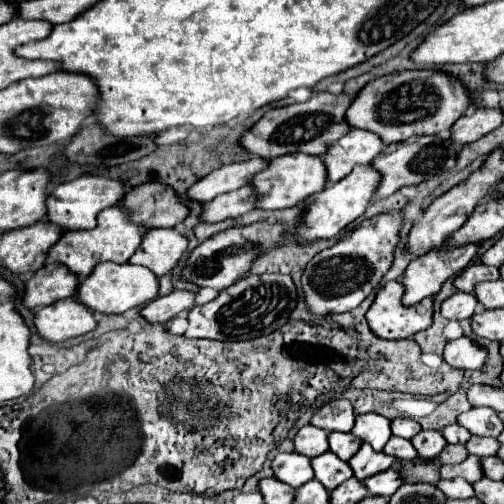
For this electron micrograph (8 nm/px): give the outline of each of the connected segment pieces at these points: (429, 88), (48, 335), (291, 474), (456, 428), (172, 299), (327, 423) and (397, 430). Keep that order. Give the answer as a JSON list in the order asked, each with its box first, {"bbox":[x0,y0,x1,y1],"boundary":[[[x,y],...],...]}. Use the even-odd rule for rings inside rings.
[{"bbox":[347,69,469,145],"boundary":[[[431,69],[399,71],[377,77],[359,91],[357,99],[347,109],[347,123],[351,127],[367,129],[379,135],[385,145],[391,145],[415,135],[447,133],[469,105],[469,89],[453,75]]]},{"bbox":[35,297,97,343],"boundary":[[[75,297],[61,299],[49,307],[35,311],[35,327],[39,335],[51,343],[85,335],[97,327],[95,313],[89,313]]]},{"bbox":[273,453,313,489],"boundary":[[[279,453],[273,459],[273,471],[275,471],[277,479],[281,479],[283,483],[287,483],[295,489],[305,485],[305,481],[313,479],[311,459],[301,457],[299,453]]]},{"bbox":[443,423,471,443],"boundary":[[[453,423],[443,431],[443,437],[447,439],[447,443],[465,443],[465,441],[469,441],[471,433],[463,425]]]},{"bbox":[141,289,195,323],"boundary":[[[175,289],[173,293],[165,295],[165,297],[157,297],[149,305],[145,305],[141,315],[153,323],[167,323],[169,319],[177,317],[179,313],[183,313],[191,307],[195,307],[195,293],[185,291],[185,289],[183,291]]]},{"bbox":[311,399,355,433],"boundary":[[[333,399],[325,403],[311,419],[311,425],[325,429],[327,433],[331,431],[351,431],[355,423],[355,413],[353,405],[347,399]]]},{"bbox":[391,417,421,439],"boundary":[[[399,417],[399,419],[391,421],[391,431],[397,437],[411,439],[411,437],[415,437],[421,431],[421,425],[415,419],[403,419],[403,417]]]}]

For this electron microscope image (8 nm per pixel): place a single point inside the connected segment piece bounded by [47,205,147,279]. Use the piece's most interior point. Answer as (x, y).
(115, 238)

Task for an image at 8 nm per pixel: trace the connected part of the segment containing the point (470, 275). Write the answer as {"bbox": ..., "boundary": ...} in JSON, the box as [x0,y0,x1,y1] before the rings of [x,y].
{"bbox":[455,263,501,293],"boundary":[[[475,263],[475,265],[469,265],[465,267],[457,279],[455,279],[455,287],[459,291],[465,291],[465,293],[473,293],[475,285],[481,283],[481,281],[493,281],[493,279],[499,279],[501,273],[497,267],[489,267],[489,265],[483,265],[483,263]]]}

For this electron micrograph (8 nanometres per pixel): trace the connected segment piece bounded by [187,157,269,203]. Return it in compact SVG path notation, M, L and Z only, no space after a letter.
M251 157L241 163L225 165L221 169L215 169L201 181L197 181L193 187L189 187L187 193L191 199L207 203L221 193L229 193L243 185L249 185L249 181L257 173L261 173L261 169L267 169L267 165L269 165L269 159L263 159L263 157Z

